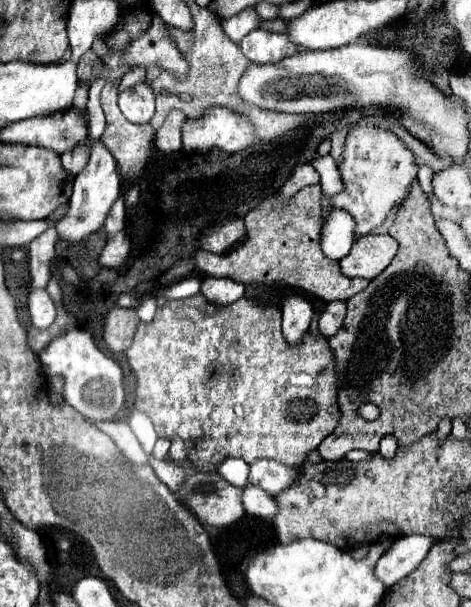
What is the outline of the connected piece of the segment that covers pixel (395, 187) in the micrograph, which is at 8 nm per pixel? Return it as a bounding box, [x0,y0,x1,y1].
[322,126,418,238]

